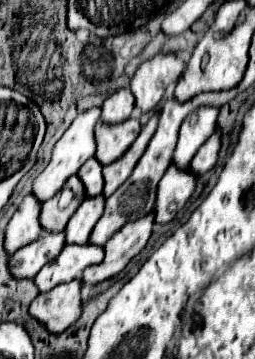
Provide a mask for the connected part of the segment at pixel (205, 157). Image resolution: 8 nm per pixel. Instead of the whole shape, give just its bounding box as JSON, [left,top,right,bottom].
[188,133,220,175]

